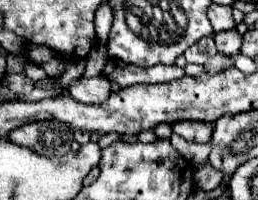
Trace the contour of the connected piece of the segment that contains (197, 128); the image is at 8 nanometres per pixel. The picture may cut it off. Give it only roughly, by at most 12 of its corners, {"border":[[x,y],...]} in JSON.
{"border":[[174,123],[174,133],[208,143],[212,123]]}

